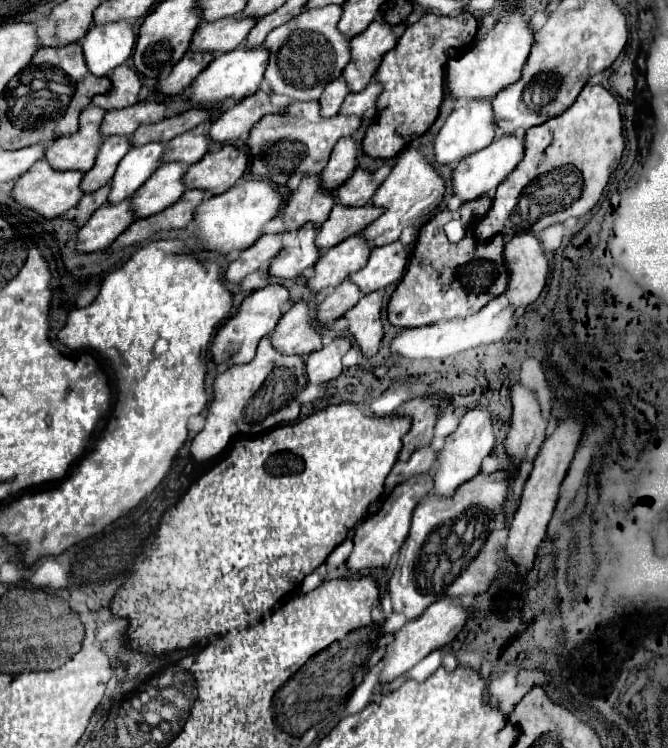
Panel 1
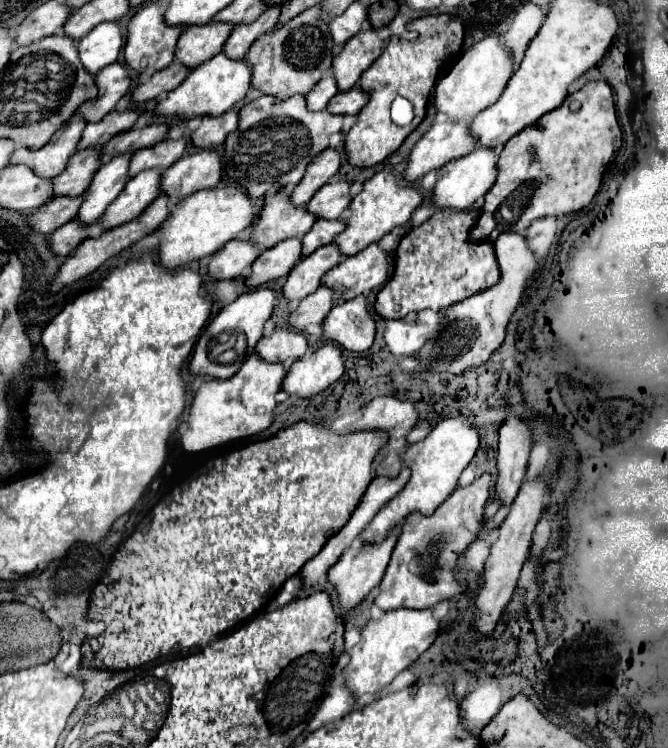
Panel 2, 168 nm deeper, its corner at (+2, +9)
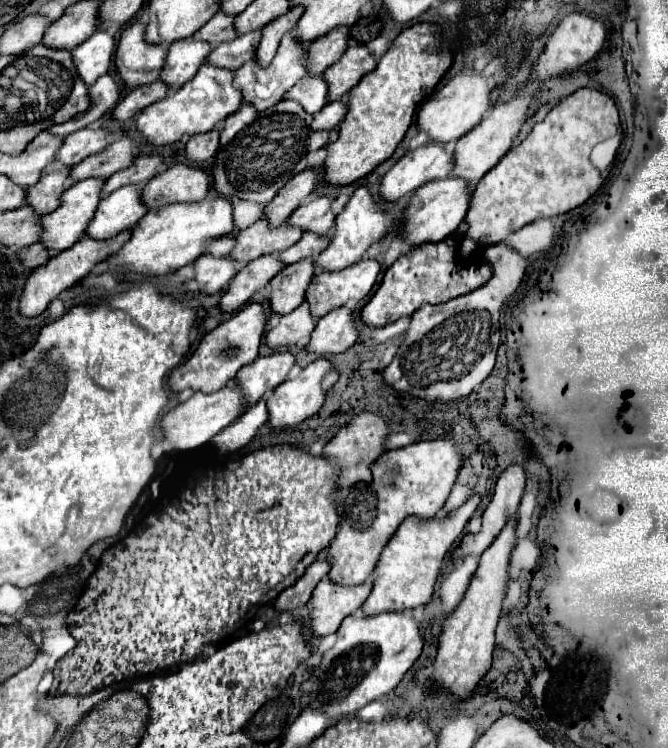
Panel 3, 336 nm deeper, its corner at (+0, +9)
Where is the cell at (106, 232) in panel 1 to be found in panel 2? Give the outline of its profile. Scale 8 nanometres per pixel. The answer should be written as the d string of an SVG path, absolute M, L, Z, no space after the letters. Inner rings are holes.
M70 221L64 227L56 229L50 237L48 237L48 247L54 255L58 257L66 257L70 251L74 251L78 247L78 243L82 239L86 239L90 227L82 227L78 221Z

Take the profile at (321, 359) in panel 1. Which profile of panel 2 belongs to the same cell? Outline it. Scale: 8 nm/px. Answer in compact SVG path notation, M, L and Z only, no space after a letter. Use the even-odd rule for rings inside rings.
M332 343L322 345L314 353L292 363L288 375L284 377L282 391L302 399L310 399L320 391L328 389L344 373L340 359L340 349Z

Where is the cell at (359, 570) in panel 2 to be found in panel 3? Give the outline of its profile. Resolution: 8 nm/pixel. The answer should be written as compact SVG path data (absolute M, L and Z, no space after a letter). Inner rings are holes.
M324 577L318 587L314 589L312 597L312 631L318 637L336 633L340 623L348 617L354 615L356 609L366 601L370 595L372 585L362 583L362 585L338 585Z

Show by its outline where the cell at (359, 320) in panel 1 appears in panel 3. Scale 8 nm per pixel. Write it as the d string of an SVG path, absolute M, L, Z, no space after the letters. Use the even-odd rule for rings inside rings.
M340 307L318 319L308 343L308 351L320 355L342 353L350 349L358 341L358 337L360 333L354 321L354 311L348 307Z

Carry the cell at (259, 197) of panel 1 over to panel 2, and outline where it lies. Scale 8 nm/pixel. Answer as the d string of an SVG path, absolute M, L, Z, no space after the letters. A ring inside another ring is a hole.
M218 187L198 191L172 207L172 217L168 217L154 233L158 235L158 257L166 269L180 267L194 259L202 259L224 247L232 237L252 225L256 215L254 201L236 187Z

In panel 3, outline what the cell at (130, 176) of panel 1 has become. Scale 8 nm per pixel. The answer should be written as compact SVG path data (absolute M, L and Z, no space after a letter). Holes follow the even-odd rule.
M90 177L74 183L62 199L62 207L46 215L46 235L40 241L50 243L50 247L64 251L84 237L98 203L102 201L104 177Z

